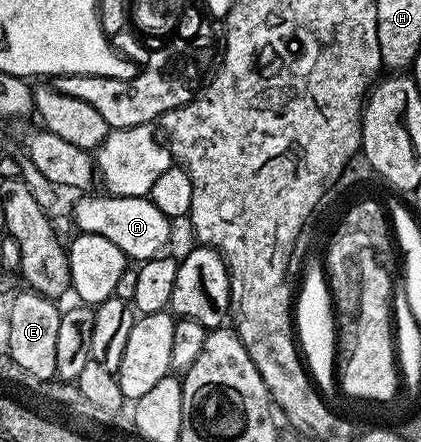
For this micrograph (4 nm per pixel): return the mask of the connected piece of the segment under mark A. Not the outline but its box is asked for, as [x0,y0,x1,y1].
[73,196,170,260]

